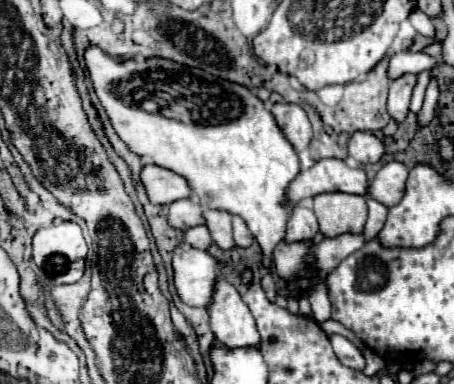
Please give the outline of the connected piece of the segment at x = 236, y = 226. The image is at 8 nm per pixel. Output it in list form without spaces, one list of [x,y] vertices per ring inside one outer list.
[[[233,215],[233,239],[237,247],[249,247],[253,241],[253,235],[249,233],[245,221],[239,215]]]

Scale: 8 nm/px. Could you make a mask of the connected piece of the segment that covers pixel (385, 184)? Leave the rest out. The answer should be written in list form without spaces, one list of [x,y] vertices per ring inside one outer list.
[[[401,161],[385,163],[375,179],[369,183],[369,193],[387,207],[393,207],[405,195],[405,183],[409,177],[409,169]]]

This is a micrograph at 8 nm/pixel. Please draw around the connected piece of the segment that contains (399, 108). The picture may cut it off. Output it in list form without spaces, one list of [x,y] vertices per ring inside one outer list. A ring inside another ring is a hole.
[[[405,73],[405,75],[401,75],[401,77],[397,77],[397,79],[391,81],[387,111],[389,111],[389,115],[397,123],[401,123],[407,117],[407,113],[409,113],[409,101],[411,101],[413,89],[417,85],[417,79],[419,79],[419,75]]]

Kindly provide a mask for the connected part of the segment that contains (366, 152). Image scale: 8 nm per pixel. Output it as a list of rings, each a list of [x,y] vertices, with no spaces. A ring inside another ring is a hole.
[[[355,131],[349,139],[349,155],[359,165],[377,163],[385,155],[385,143],[371,131]]]

